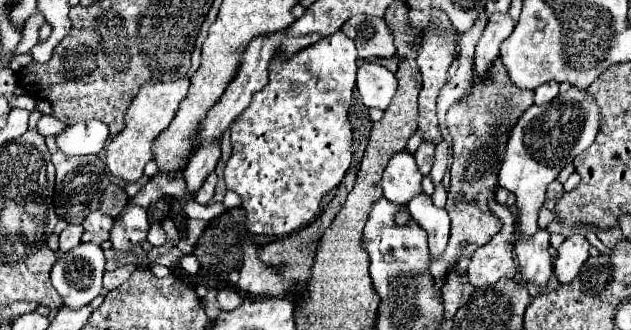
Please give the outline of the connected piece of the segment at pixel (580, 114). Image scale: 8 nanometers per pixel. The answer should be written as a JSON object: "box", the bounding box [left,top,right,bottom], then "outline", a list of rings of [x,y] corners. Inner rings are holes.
{"box":[499,87,599,235],"outline":[[[571,87],[567,93],[557,95],[551,103],[531,105],[509,133],[505,155],[499,167],[499,185],[517,195],[519,231],[533,235],[537,231],[537,213],[545,201],[545,191],[559,171],[583,153],[597,135],[599,109],[585,91]]]}

